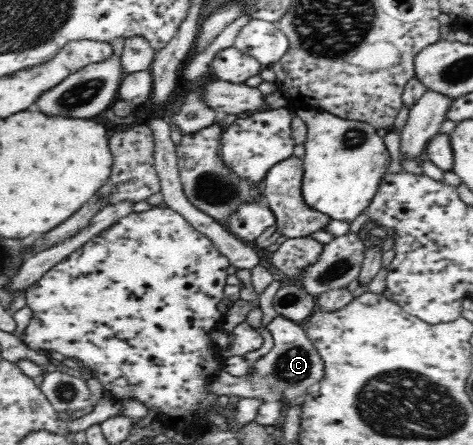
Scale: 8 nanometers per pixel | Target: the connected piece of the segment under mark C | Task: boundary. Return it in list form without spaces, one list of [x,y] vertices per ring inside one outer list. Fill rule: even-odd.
[[[278,314],[278,316],[267,325],[267,329],[272,334],[274,346],[267,355],[259,358],[253,363],[256,369],[251,372],[251,375],[236,377],[220,371],[216,376],[213,376],[210,380],[206,381],[206,393],[212,395],[212,397],[221,397],[221,395],[233,397],[233,395],[236,395],[241,396],[242,398],[263,398],[263,405],[259,407],[255,422],[264,426],[274,425],[277,419],[279,419],[282,406],[280,401],[285,396],[289,398],[291,405],[300,402],[309,389],[314,389],[317,386],[317,383],[319,383],[322,378],[323,369],[325,369],[321,356],[318,354],[318,351],[313,345],[313,342],[309,339],[309,336],[307,336],[307,332],[305,332],[305,328],[303,328],[302,324],[295,323],[294,321],[291,321],[291,319],[287,319],[287,317]]]

